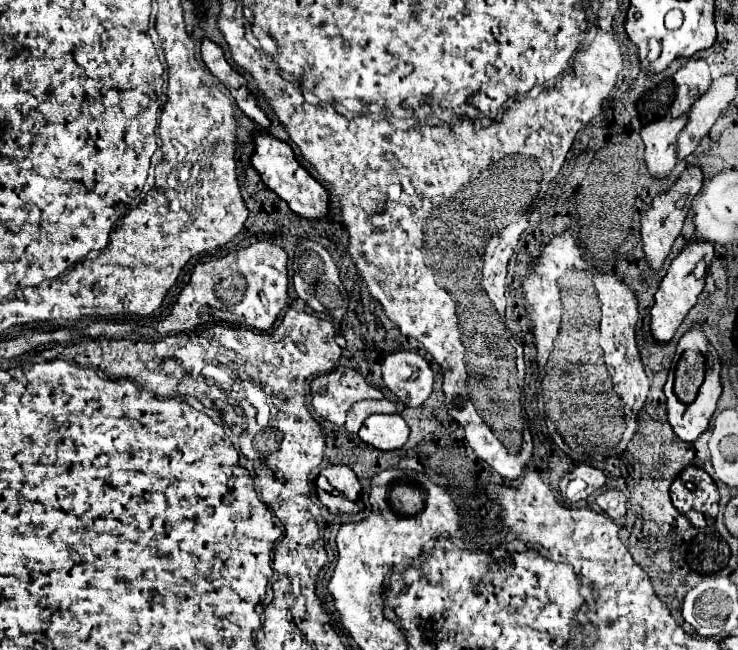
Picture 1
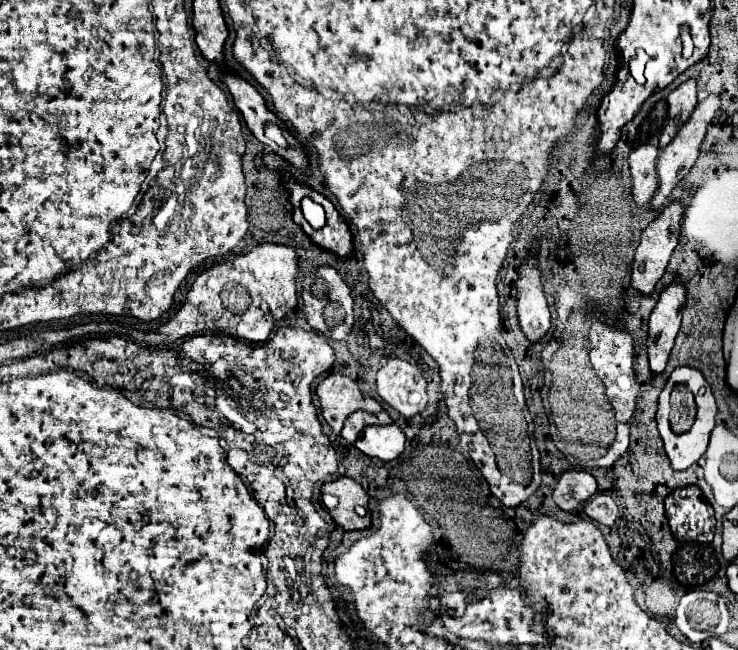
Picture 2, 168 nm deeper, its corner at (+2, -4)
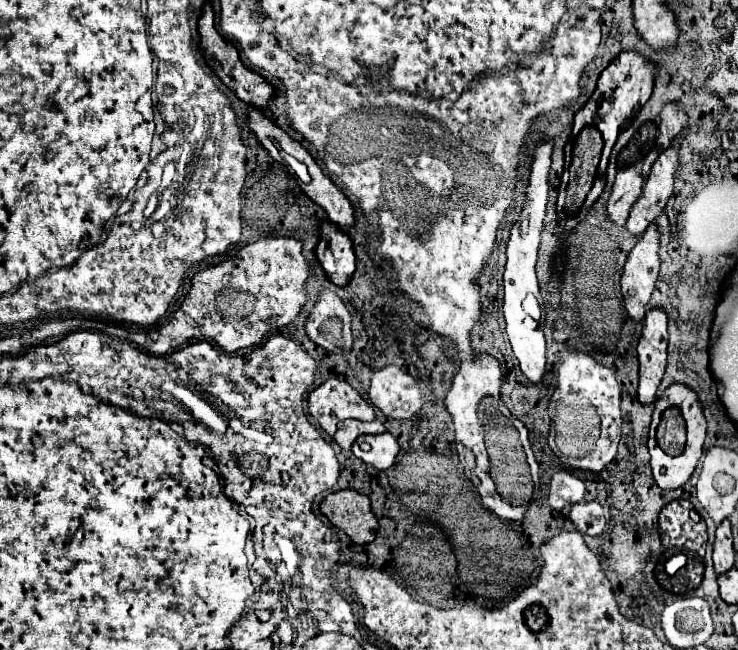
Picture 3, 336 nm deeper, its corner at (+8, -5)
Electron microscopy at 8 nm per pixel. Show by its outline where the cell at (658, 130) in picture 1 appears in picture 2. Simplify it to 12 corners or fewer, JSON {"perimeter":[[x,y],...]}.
{"perimeter":[[645,142],[629,156],[633,198],[649,204],[657,192],[661,148]]}

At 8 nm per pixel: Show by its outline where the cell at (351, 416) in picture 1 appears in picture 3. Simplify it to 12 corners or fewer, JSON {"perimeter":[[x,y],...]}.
{"perimeter":[[345,419],[333,439],[341,449],[351,449],[359,435],[379,435],[385,425]]}

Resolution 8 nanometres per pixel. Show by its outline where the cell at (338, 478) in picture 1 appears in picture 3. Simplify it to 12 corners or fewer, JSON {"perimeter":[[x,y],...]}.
{"perimeter":[[329,493],[321,513],[357,545],[375,539],[379,523],[369,497]]}

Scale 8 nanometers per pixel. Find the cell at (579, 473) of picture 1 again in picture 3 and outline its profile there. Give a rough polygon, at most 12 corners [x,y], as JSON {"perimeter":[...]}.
{"perimeter":[[557,471],[549,485],[549,505],[557,511],[585,497],[585,483]]}

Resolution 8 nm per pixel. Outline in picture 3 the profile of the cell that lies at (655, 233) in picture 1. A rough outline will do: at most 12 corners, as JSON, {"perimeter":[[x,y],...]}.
{"perimeter":[[647,227],[621,273],[621,295],[633,321],[659,275],[659,231]]}

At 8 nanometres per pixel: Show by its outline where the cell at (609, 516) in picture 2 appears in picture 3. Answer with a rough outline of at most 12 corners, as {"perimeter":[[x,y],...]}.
{"perimeter":[[597,501],[571,507],[569,519],[579,533],[597,537],[605,529]]}

